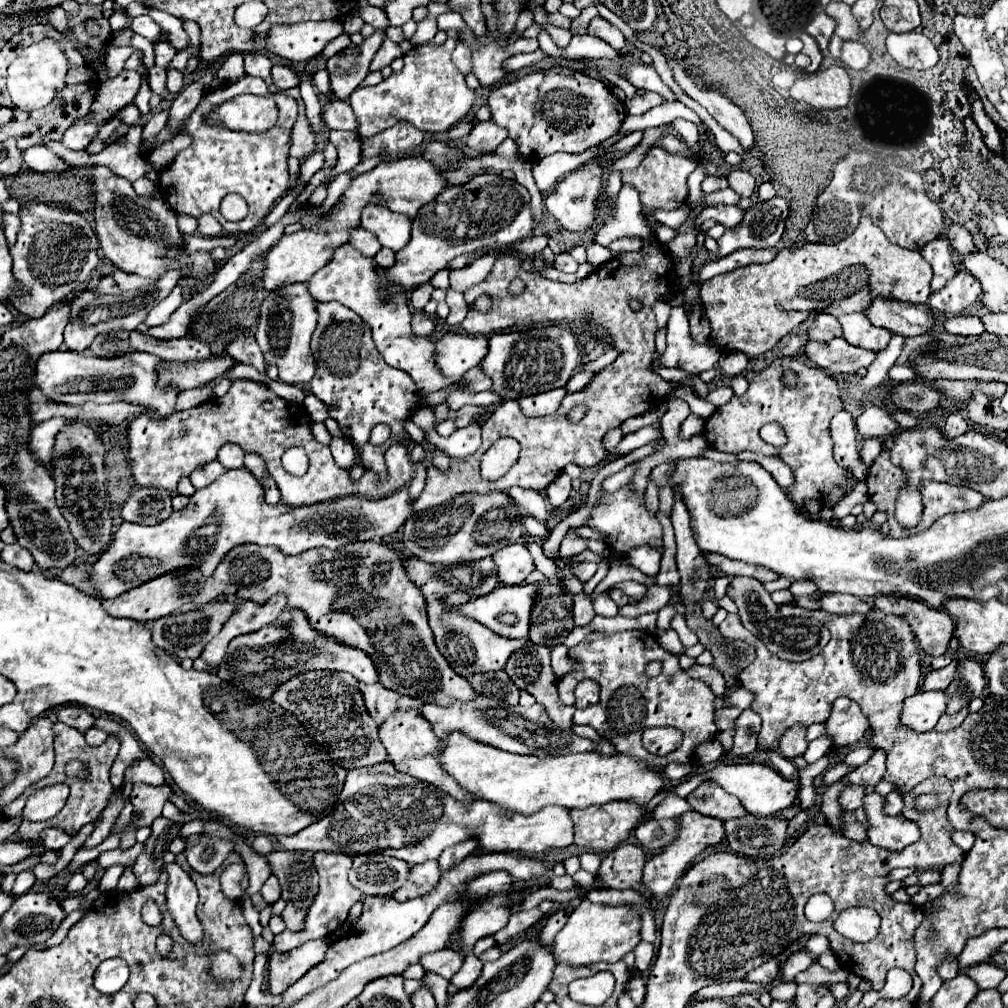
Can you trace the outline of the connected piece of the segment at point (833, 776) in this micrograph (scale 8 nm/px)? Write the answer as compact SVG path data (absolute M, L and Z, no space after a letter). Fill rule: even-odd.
M844 761L842 763L838 763L838 765L834 765L832 769L828 769L826 773L824 773L824 785L828 787L828 785L832 785L832 783L836 783L836 781L840 781L844 775L848 775L852 769L856 769L856 767L850 767L850 765L846 765Z

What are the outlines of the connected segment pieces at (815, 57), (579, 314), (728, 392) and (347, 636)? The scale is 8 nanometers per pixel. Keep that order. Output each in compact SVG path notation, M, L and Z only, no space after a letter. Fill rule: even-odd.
M804 31L802 33L798 33L798 37L800 37L800 41L804 43L804 49L802 49L802 53L806 53L810 59L812 59L812 63L808 65L808 73L814 73L818 67L820 67L820 61L822 61L822 53L820 53L820 49L818 49L818 43L812 39L812 37L808 37Z
M644 241L642 251L638 253L624 253L616 259L604 263L604 267L598 267L596 273L590 277L574 283L574 285L560 285L560 281L540 279L528 271L524 271L520 257L500 257L496 259L492 271L488 277L466 289L464 299L468 307L472 309L474 301L480 295L488 295L492 299L492 309L488 313L474 313L468 311L466 319L462 321L462 327L470 335L490 335L500 331L510 331L508 327L526 327L532 323L550 321L556 325L568 323L574 327L578 319L588 321L598 331L606 331L610 335L610 345L622 349L620 357L602 369L592 383L588 383L582 391L576 391L572 395L566 395L560 409L546 417L526 417L518 405L518 401L504 401L498 405L490 417L482 425L482 445L470 459L452 459L450 469L440 471L438 467L428 467L428 479L424 485L422 495L414 501L414 511L422 511L428 507L436 507L454 495L460 495L464 491L508 491L512 485L544 491L560 471L576 463L580 467L592 467L602 465L606 461L606 449L602 447L604 435L620 427L626 419L642 415L662 403L666 403L666 393L670 391L672 383L664 381L660 375L652 373L648 367L652 363L652 355L656 351L654 347L654 335L656 335L656 319L652 305L656 301L668 301L676 293L676 273L674 273L674 259L668 255L668 251L660 251L658 245L652 245ZM514 277L520 277L524 281L524 291L520 295L510 295L508 287ZM628 299L640 299L644 307L640 311L632 311L628 307ZM574 405L588 405L586 417L572 425L566 419L566 413ZM498 437L514 437L520 443L520 459L516 465L498 481L484 481L480 477L480 455L490 449L490 445Z
M718 387L718 389L710 391L710 395L706 397L706 401L714 403L716 407L722 407L724 403L728 403L732 399L732 395L734 395L734 391L730 387Z
M374 541L354 543L354 555L344 549L332 551L320 547L296 557L284 555L276 547L240 545L224 557L210 579L204 579L198 571L174 571L120 595L120 599L106 601L104 607L112 617L152 621L170 615L184 603L212 603L218 595L236 595L262 605L272 595L284 593L288 597L286 611L298 609L318 633L336 643L362 649L376 663L384 687L440 705L454 703L456 699L474 699L476 691L472 691L470 683L454 673L444 655L440 655L428 627L424 595L410 583L404 563L396 553L392 545Z

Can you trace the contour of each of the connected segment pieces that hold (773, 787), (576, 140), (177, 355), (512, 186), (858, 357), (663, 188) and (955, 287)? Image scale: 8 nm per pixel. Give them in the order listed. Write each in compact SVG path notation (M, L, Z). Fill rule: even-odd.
M746 763L746 765L718 765L712 771L704 773L702 779L710 779L718 785L722 785L728 793L736 795L742 805L746 807L748 813L758 815L758 817L768 817L778 813L780 809L784 809L784 805L788 807L796 793L792 789L798 789L798 783L792 779L784 779L780 773L776 773L772 767L768 765L760 765L760 763Z
M566 67L530 73L492 89L488 107L494 123L508 129L508 137L518 143L518 153L528 161L558 151L582 153L612 137L626 117L624 105L600 79Z
M132 331L132 347L138 351L152 353L164 361L188 361L188 359L206 359L212 355L208 345L202 341L184 337L184 339L170 339L170 341L158 341L150 339L140 331Z
M496 173L476 175L464 187L446 187L434 201L418 211L412 221L412 239L396 253L396 263L388 271L388 283L414 289L430 281L454 257L516 243L528 237L534 227L536 221L526 187Z
M842 337L826 343L808 341L804 347L804 355L816 367L826 369L828 373L846 373L846 375L854 375L860 367L868 367L876 359L874 351L852 347Z
M652 147L644 161L634 169L634 171L624 171L622 181L634 185L640 191L640 203L642 207L654 207L654 209L678 209L686 195L688 195L688 185L686 179L694 171L696 163L688 155L674 155L668 153L660 147Z
M958 271L940 291L930 295L928 305L946 315L958 315L982 295L982 287L968 271Z

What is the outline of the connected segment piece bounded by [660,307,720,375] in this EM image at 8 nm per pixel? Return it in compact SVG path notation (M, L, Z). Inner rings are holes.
M674 307L668 319L668 349L664 351L660 365L678 367L692 375L700 375L706 369L712 369L720 359L720 349L712 343L694 343L688 331L688 317L684 307Z

